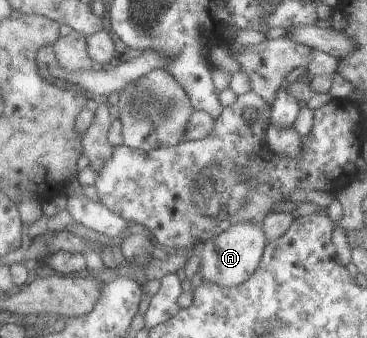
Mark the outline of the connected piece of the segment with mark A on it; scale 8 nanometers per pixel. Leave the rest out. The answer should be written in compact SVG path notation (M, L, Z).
M249 221L235 223L227 227L223 233L207 239L203 242L203 248L199 249L201 263L199 263L199 274L204 281L217 283L221 287L232 287L245 281L250 273L257 268L259 261L266 249L267 238L263 225L255 225Z

